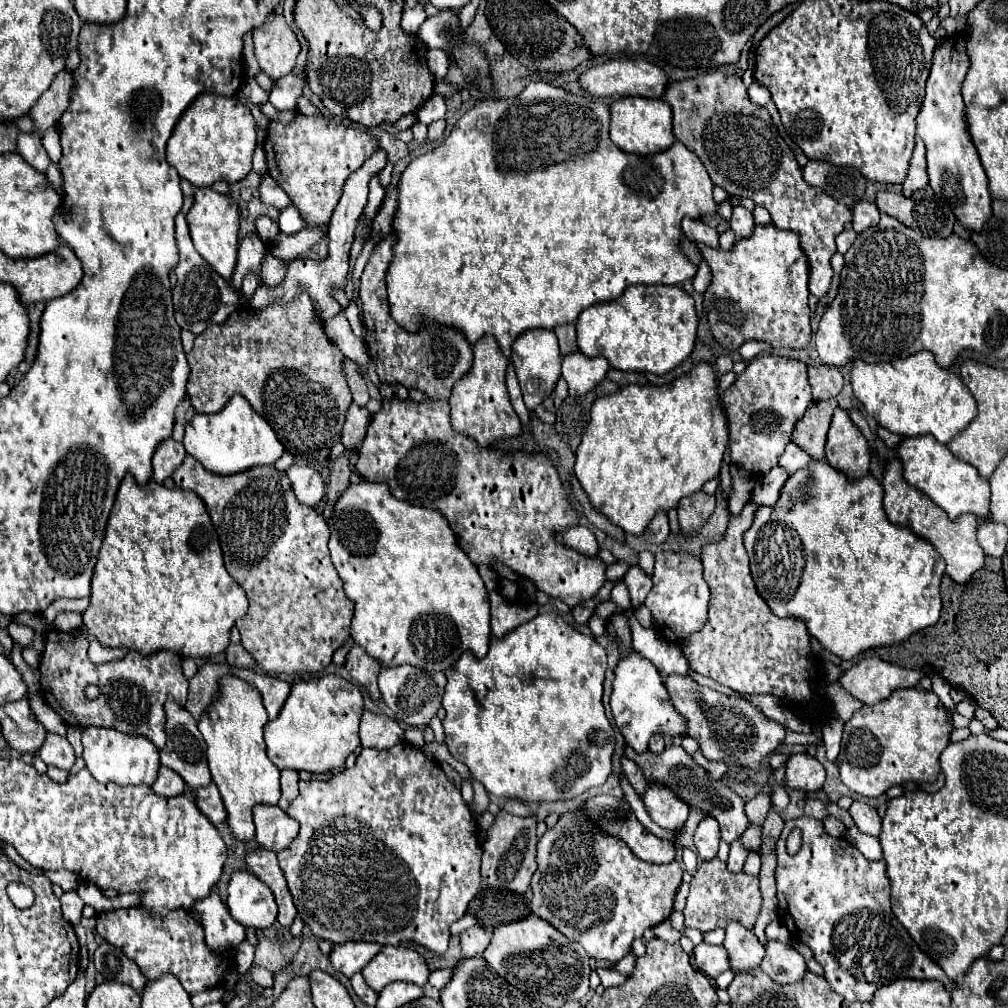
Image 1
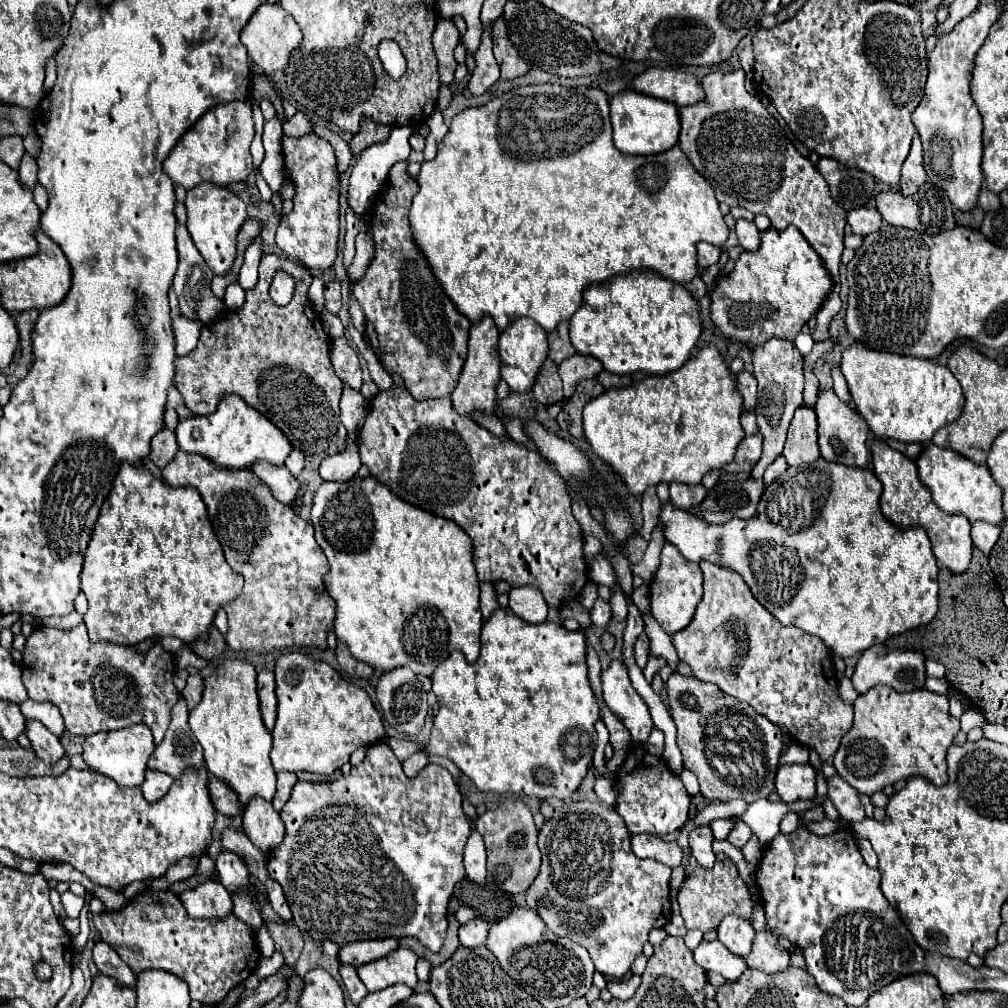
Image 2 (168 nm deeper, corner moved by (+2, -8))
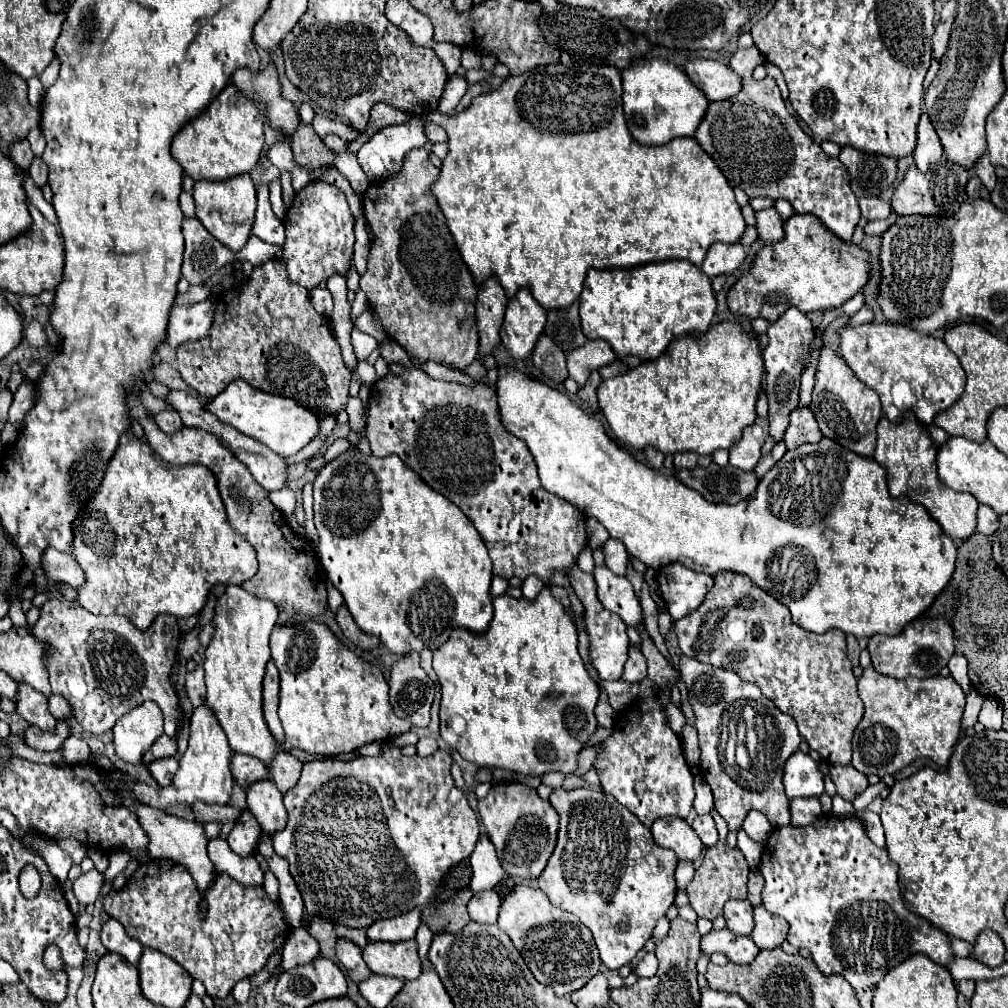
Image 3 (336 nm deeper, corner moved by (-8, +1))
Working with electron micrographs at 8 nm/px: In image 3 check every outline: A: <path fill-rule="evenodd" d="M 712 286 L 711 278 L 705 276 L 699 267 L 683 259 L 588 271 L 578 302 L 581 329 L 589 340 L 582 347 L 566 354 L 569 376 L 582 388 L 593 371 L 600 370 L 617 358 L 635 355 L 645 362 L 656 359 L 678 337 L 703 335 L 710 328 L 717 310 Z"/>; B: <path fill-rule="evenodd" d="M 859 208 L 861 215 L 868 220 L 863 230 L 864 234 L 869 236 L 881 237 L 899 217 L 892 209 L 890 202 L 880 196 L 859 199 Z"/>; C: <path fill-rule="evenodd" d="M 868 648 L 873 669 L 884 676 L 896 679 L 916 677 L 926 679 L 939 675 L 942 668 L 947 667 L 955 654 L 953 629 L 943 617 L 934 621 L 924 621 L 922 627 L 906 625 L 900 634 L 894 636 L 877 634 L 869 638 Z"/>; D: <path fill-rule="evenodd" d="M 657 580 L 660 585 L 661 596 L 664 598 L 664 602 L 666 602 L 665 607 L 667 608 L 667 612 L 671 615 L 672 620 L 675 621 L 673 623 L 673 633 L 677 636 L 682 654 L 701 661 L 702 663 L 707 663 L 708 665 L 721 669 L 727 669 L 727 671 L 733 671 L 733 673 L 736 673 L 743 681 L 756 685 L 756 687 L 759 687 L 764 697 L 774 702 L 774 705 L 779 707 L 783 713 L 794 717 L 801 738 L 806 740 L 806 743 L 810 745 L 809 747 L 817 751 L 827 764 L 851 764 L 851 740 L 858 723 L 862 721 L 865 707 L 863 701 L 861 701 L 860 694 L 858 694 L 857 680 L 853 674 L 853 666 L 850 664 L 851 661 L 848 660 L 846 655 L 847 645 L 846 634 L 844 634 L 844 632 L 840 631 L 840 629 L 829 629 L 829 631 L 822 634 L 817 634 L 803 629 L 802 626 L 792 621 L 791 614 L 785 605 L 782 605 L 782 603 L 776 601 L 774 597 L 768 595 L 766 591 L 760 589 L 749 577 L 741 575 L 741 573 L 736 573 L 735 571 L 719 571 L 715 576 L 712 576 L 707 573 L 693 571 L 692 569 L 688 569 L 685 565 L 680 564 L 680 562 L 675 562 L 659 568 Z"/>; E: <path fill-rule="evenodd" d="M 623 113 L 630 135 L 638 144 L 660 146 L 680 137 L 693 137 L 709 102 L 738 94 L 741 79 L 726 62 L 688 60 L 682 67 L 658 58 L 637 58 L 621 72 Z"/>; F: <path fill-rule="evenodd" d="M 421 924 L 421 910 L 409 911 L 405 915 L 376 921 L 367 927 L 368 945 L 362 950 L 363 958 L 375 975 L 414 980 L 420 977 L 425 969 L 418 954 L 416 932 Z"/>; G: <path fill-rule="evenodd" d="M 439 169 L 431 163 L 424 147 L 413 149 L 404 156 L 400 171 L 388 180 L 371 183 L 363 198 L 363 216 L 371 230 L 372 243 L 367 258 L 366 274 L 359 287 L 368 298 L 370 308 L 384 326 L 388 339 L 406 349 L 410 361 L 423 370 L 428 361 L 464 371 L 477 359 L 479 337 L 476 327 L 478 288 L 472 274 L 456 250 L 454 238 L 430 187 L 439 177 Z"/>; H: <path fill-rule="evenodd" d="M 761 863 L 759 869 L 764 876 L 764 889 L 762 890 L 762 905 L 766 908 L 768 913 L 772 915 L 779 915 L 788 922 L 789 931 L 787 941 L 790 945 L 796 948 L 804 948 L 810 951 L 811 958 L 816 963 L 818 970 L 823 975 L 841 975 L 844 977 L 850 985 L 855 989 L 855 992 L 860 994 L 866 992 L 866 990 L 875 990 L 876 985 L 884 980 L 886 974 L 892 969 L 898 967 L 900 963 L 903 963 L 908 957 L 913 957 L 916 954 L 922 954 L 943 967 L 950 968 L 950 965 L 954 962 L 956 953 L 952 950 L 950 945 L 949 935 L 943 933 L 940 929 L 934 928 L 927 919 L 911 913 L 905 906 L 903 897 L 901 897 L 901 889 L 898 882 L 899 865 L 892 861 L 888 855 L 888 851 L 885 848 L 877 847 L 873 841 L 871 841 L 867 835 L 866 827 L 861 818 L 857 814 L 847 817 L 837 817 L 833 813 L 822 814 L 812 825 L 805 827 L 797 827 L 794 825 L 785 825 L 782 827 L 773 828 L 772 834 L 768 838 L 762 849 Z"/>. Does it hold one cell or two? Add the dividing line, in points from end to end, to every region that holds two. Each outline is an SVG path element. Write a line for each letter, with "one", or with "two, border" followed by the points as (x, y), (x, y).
A: two, border (589, 340), (596, 338), (605, 340), (617, 357)
B: two, border (893, 210), (888, 218), (871, 219), (868, 221)
C: one
D: two, border (714, 576), (712, 586), (700, 604), (675, 622)
E: two, border (681, 67), (685, 76), (704, 95), (708, 102)
F: two, border (414, 939), (410, 938), (396, 942), (368, 942)
G: one
H: one

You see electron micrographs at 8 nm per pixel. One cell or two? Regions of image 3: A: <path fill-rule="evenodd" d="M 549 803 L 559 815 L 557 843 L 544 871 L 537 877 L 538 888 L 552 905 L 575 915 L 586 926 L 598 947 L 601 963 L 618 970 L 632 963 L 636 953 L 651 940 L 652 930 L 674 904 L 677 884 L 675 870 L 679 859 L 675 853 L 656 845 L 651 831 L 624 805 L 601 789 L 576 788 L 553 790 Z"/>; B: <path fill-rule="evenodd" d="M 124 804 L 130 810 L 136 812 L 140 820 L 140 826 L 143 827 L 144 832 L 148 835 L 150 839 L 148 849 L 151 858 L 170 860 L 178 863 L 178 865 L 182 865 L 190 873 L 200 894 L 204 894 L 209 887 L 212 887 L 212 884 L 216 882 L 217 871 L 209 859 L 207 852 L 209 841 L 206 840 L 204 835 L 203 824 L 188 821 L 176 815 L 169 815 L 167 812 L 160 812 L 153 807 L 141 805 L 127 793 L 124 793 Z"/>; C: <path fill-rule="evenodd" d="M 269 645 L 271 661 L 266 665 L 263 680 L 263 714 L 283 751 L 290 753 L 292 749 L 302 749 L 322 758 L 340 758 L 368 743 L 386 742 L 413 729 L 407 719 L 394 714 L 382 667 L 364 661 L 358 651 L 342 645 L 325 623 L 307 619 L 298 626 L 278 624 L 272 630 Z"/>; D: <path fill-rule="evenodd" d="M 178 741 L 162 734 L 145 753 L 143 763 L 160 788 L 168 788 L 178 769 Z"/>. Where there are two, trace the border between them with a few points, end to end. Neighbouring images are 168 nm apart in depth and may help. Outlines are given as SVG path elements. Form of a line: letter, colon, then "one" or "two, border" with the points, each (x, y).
A: one
B: one
C: two, border (271, 660), (278, 672), (279, 689), (276, 710), (284, 734), (283, 741), (280, 743)
D: two, border (177, 757), (167, 756), (158, 758), (147, 764)

